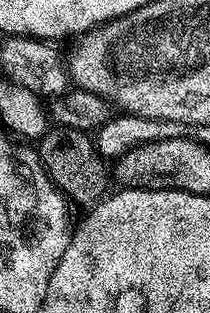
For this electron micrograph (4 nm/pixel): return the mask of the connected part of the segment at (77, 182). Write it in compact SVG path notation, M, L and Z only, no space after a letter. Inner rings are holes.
M53 125L38 139L38 153L44 171L66 198L83 208L91 207L109 193L110 170L96 148L93 135L78 128Z

